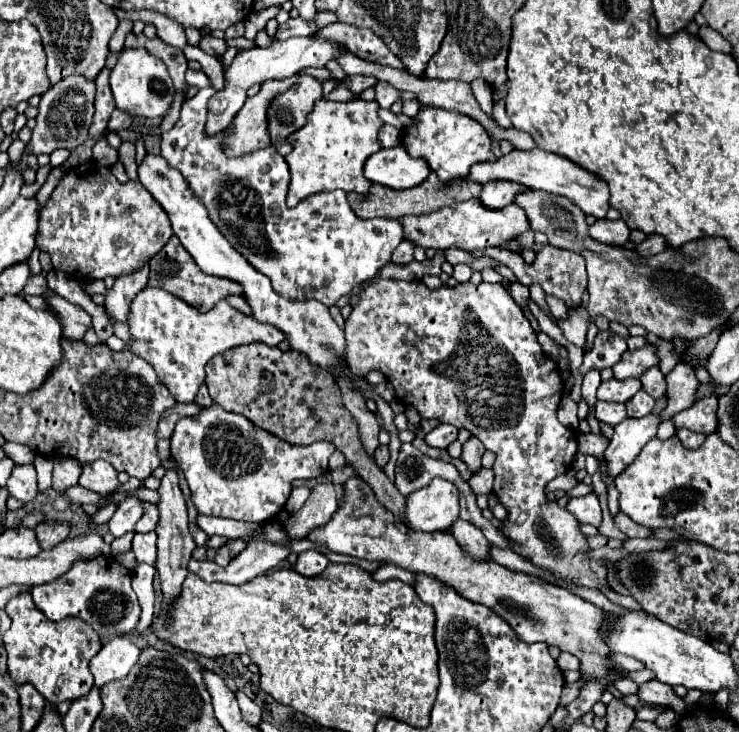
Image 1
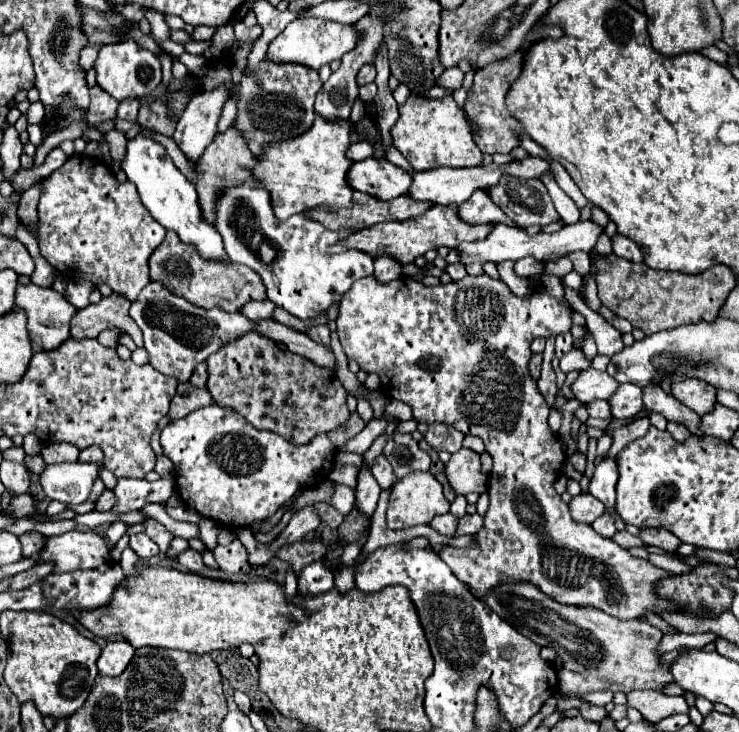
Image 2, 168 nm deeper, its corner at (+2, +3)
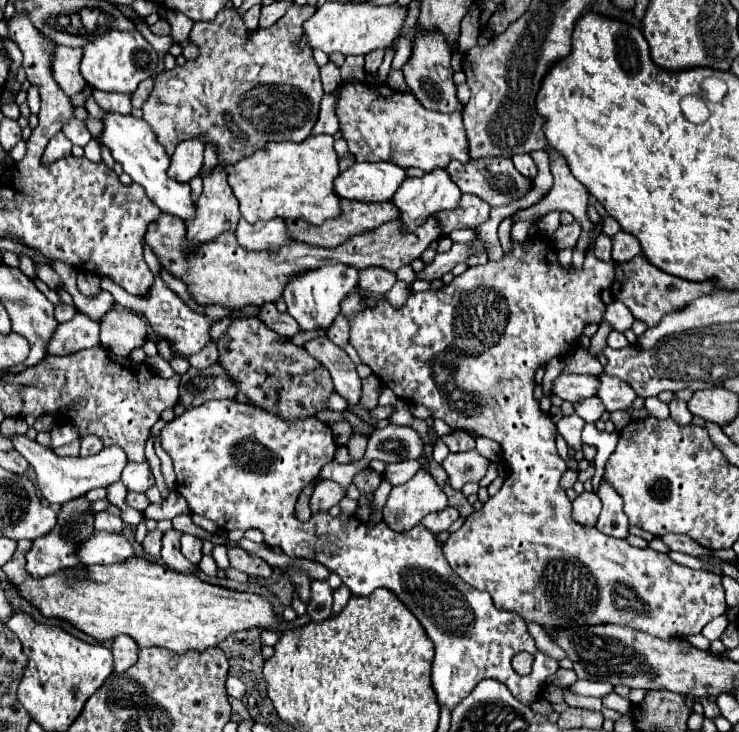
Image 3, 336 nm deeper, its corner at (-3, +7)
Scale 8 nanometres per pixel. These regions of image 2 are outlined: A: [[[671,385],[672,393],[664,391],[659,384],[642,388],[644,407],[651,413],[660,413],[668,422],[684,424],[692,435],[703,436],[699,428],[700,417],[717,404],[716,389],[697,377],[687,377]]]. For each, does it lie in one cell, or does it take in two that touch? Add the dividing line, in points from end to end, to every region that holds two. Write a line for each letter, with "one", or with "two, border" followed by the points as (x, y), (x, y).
A: two, border (672, 391), (682, 403), (700, 416)

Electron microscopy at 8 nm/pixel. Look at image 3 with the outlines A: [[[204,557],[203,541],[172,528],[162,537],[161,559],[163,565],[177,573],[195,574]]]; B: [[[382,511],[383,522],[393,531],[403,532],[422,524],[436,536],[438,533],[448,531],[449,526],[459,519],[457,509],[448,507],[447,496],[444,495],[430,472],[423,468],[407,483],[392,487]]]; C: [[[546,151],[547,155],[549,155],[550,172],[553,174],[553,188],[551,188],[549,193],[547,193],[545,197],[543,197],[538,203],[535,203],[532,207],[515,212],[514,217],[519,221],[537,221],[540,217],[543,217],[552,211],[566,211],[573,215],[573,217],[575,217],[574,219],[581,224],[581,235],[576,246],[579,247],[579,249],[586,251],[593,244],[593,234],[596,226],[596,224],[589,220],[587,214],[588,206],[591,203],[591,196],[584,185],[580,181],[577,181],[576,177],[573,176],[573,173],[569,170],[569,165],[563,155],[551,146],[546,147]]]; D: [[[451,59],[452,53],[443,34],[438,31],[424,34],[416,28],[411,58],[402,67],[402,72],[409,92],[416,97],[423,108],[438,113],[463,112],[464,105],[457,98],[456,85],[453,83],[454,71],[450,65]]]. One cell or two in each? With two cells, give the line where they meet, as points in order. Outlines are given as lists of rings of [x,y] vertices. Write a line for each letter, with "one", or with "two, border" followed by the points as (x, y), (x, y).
A: two, border (183, 533), (178, 539), (179, 550), (197, 566)
B: two, border (447, 506), (430, 512), (420, 523)
C: one
D: one

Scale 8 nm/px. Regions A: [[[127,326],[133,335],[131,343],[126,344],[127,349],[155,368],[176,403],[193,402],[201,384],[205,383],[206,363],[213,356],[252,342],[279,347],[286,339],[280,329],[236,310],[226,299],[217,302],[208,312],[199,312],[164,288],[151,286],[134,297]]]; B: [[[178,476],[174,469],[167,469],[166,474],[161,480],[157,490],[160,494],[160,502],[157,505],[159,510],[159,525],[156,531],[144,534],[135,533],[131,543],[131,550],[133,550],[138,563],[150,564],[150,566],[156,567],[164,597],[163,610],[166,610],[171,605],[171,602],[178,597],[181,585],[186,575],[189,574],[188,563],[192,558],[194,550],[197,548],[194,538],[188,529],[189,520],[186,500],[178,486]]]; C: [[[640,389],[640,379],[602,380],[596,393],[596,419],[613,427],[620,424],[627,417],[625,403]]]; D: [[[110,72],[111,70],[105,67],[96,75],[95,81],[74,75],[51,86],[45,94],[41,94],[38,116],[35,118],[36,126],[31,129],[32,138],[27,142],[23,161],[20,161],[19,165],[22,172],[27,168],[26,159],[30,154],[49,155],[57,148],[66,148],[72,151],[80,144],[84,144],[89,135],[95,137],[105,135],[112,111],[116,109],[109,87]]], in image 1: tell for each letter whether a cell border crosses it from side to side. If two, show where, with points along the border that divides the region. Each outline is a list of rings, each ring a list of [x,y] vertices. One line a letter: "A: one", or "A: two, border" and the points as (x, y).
A: one
B: two, border (155, 532), (156, 549), (155, 565)
C: two, border (597, 401), (608, 400), (624, 403)
D: two, border (95, 81), (93, 95), (94, 111), (88, 127), (89, 134)

